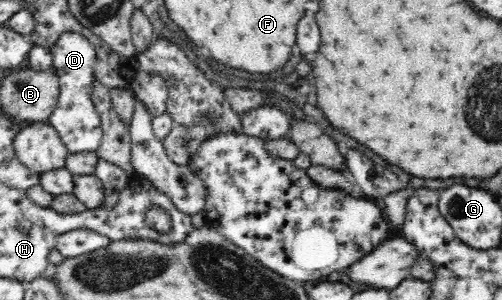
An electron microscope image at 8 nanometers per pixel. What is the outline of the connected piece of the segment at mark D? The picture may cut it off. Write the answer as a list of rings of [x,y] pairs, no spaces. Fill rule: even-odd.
[[[73,32],[62,33],[57,43],[49,48],[53,71],[59,78],[60,93],[48,122],[58,132],[69,154],[96,152],[103,137],[101,117],[91,100],[91,91],[96,83],[95,67],[99,64],[97,52],[85,36]]]

